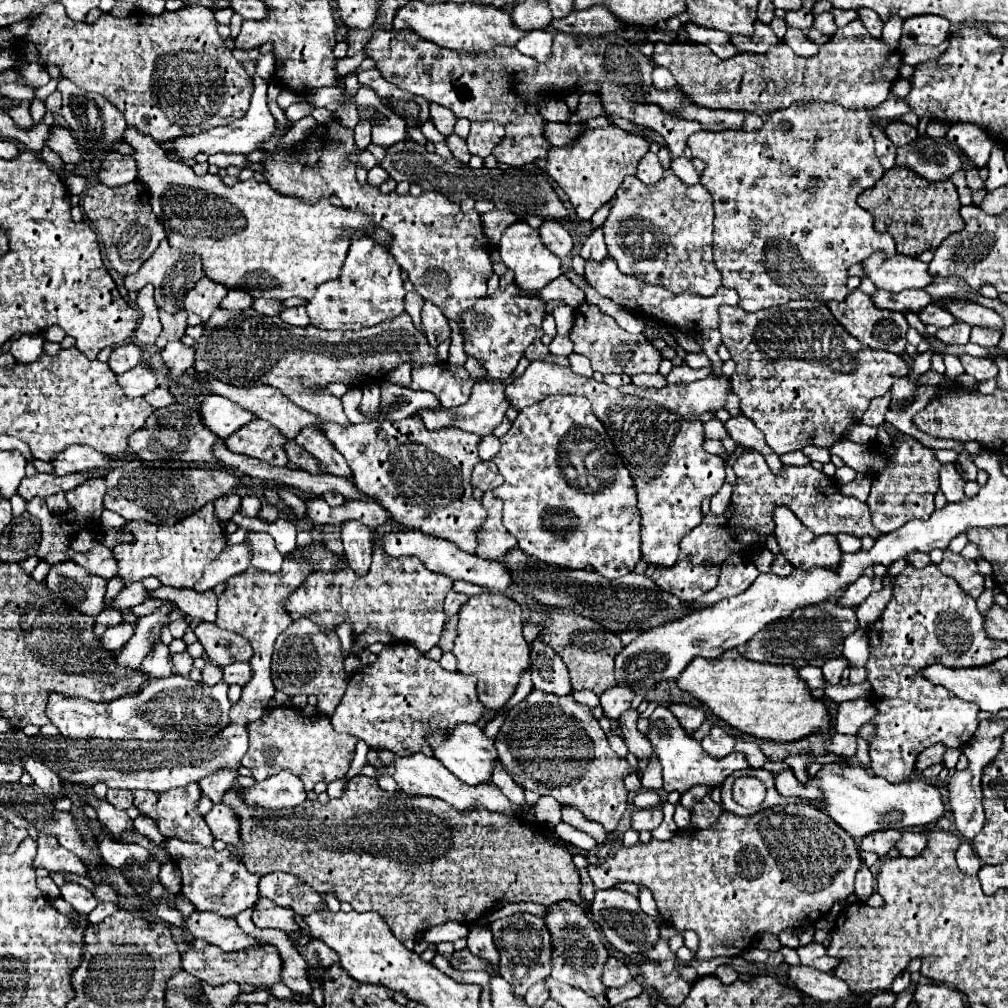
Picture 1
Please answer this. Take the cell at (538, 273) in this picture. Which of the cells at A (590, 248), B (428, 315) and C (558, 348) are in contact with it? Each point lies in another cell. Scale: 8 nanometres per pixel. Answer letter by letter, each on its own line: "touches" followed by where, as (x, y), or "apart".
A: apart
B: apart
C: apart

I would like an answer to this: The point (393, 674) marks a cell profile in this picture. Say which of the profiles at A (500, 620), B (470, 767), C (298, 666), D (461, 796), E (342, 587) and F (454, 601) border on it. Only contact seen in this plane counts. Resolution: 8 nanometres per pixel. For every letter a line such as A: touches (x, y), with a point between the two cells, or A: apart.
A: touches (475, 685)
B: touches (443, 729)
C: touches (342, 697)
D: touches (414, 754)
E: touches (408, 643)
F: apart

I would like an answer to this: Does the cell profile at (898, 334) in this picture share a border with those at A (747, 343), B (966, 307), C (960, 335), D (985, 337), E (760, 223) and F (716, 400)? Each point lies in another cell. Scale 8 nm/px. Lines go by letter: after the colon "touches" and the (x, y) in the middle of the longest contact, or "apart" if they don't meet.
A: touches (854, 336)
B: apart
C: apart
D: apart
E: touches (837, 300)
F: apart

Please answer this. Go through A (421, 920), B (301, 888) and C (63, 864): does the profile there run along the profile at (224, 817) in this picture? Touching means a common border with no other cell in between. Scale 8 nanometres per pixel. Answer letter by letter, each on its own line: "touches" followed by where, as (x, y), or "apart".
A: touches (238, 814)
B: apart
C: apart

